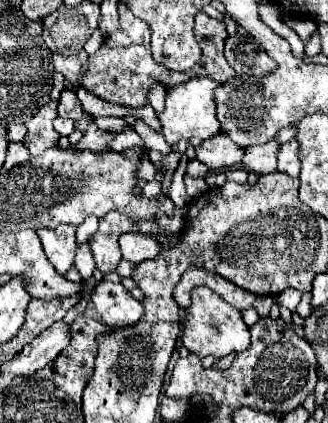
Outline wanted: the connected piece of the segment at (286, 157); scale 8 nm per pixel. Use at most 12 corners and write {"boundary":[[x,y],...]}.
{"boundary":[[297,143],[281,145],[277,171],[299,175]]}

